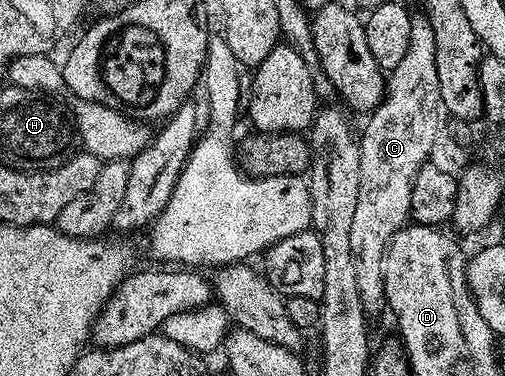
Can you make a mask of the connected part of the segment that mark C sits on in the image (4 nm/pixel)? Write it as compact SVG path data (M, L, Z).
M413 16L410 27L410 43L406 47L406 55L402 55L398 67L394 67L386 77L384 98L380 106L367 114L364 133L359 134L360 143L360 182L358 183L358 204L354 210L354 220L350 226L350 255L354 255L354 276L358 279L358 299L362 299L362 307L368 315L374 315L385 308L384 300L384 260L388 245L394 235L409 224L412 216L410 195L414 187L414 179L425 161L433 156L432 148L436 145L440 133L442 137L442 106L438 91L438 63L434 47L434 31L430 27L427 16Z

